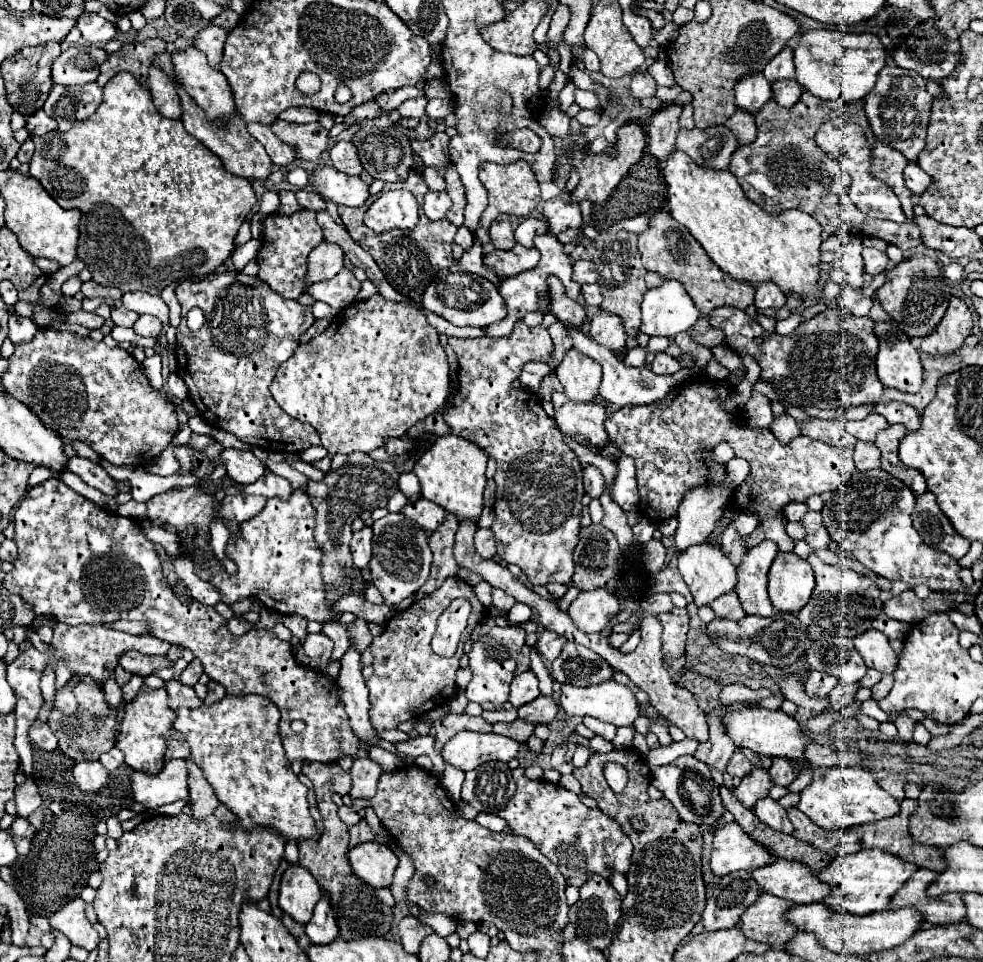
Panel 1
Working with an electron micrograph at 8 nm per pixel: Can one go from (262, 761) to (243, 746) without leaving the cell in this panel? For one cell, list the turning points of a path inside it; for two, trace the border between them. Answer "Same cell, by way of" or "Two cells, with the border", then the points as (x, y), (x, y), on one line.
Same cell, by way of (251, 756)

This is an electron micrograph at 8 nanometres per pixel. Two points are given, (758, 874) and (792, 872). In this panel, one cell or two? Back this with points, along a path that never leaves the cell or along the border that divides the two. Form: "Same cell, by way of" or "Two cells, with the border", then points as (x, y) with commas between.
Same cell, by way of (775, 871)

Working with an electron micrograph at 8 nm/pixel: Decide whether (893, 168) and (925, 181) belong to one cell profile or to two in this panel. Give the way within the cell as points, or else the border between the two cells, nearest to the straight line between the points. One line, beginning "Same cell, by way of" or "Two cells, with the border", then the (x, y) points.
Two cells, with the border (910, 162), (905, 167), (903, 175), (905, 187), (907, 187), (907, 189), (909, 189), (909, 191), (911, 191), (912, 194)

